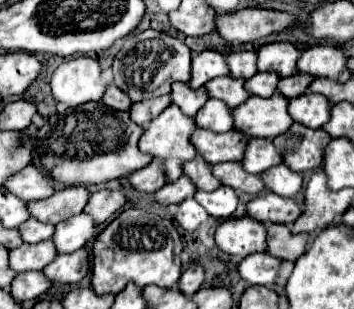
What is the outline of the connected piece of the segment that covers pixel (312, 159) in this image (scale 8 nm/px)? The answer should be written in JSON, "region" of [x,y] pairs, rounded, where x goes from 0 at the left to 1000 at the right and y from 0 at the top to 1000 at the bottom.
{"region":[[[831,398],[808,430],[774,443],[774,476],[791,489],[797,521],[836,560],[898,547],[910,502],[932,463],[932,437],[915,417],[870,417]]]}

